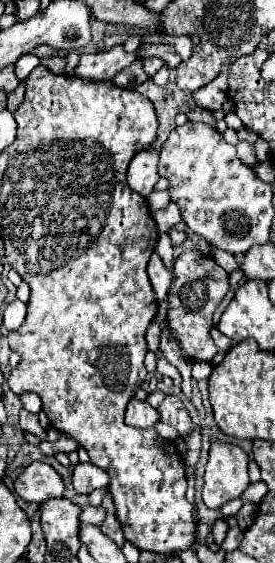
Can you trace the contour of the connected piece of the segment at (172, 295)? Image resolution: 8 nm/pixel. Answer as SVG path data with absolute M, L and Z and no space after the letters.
M199 250L183 252L173 264L173 274L175 280L167 294L169 332L173 334L173 338L177 338L185 356L189 356L195 362L209 362L217 354L217 346L209 336L209 330L213 328L213 312L217 310L217 306L229 290L229 274L221 266L217 266L211 256L205 256Z

